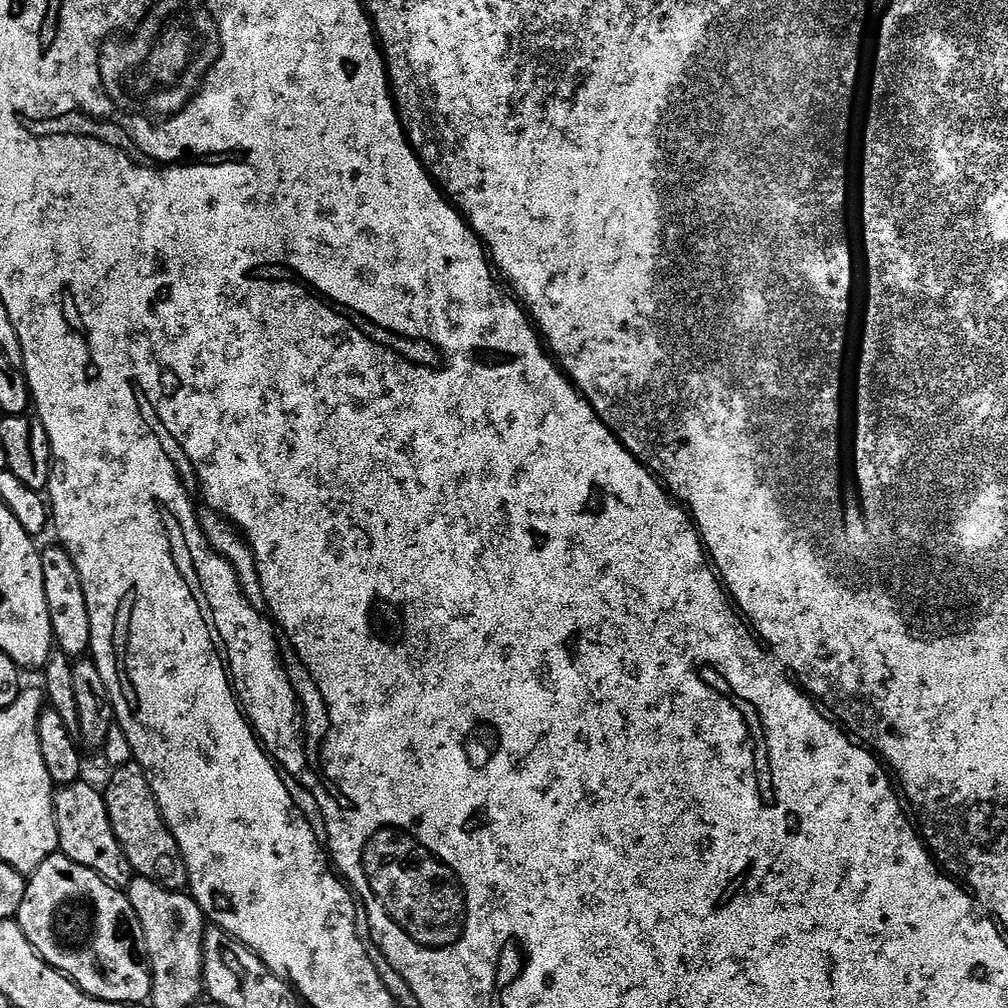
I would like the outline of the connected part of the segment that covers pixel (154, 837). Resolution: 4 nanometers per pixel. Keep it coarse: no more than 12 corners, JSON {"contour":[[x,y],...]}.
{"contour":[[144,767],[112,768],[110,826],[139,879],[171,892],[188,867]]}

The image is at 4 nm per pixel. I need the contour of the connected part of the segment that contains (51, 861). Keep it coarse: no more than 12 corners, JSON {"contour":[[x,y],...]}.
{"contour":[[63,854],[14,919],[86,995],[151,997],[138,914]]}

